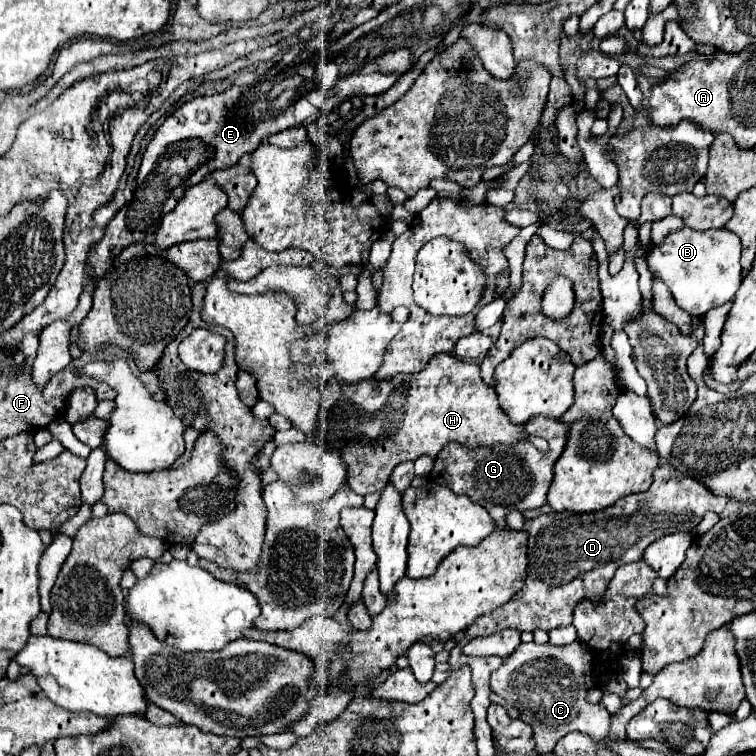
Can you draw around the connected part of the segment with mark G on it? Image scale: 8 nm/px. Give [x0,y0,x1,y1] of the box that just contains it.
[430,416,568,530]

